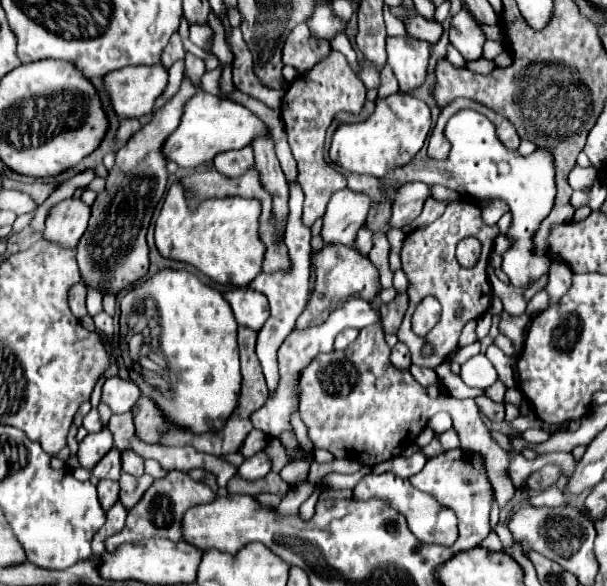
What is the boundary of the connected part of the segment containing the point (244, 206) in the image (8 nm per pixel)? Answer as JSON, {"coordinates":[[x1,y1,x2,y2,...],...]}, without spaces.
{"coordinates":[[173,182,155,222,155,244,163,258,189,262,217,284,247,286,261,272,265,254,259,238,259,216,261,200,241,196,207,198,191,208,181,182]]}

